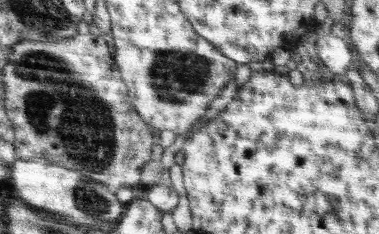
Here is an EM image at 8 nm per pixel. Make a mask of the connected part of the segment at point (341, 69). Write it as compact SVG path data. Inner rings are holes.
M327 34L313 40L316 54L324 62L330 75L344 74L352 66L349 45L340 37Z

